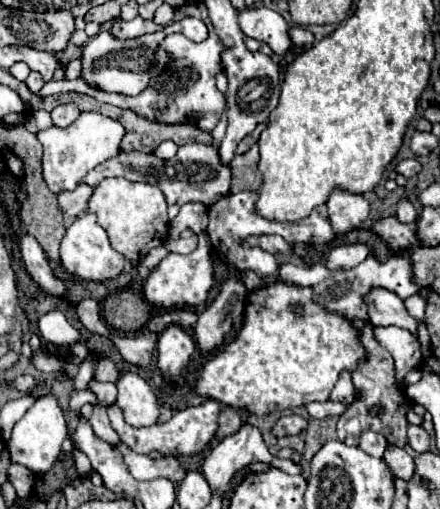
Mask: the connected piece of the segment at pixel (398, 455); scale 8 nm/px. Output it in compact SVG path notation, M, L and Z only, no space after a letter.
M391 445L391 447L387 447L385 455L387 455L387 465L389 465L393 477L399 477L403 481L409 481L413 477L415 461L405 449Z

